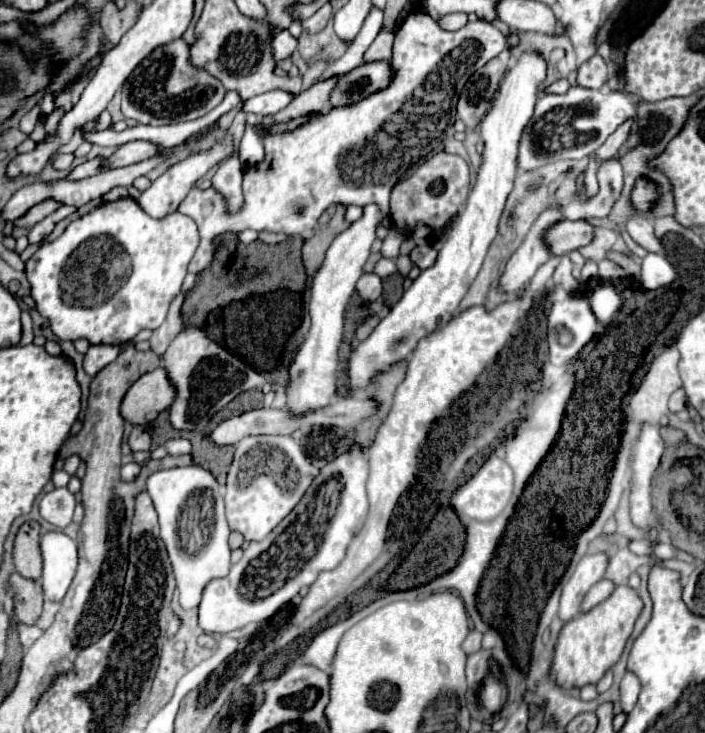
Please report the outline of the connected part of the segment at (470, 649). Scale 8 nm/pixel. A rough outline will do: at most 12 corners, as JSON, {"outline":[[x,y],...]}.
{"outline":[[470,631],[462,649],[472,655],[480,649],[482,633]]}

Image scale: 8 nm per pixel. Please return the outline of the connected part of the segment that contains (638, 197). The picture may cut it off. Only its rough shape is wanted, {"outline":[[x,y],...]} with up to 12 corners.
{"outline":[[638,177],[630,193],[632,209],[648,213],[660,193],[646,177]]}

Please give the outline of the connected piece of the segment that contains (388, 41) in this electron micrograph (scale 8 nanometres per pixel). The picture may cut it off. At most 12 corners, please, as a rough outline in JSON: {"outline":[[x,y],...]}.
{"outline":[[380,31],[364,61],[390,59],[394,35]]}

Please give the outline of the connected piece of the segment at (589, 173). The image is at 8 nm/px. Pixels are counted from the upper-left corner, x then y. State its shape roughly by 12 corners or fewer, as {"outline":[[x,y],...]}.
{"outline":[[591,157],[584,173],[586,194],[589,198],[598,193],[598,160]]}

